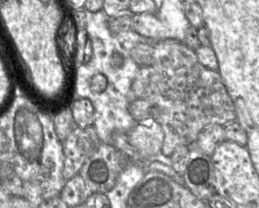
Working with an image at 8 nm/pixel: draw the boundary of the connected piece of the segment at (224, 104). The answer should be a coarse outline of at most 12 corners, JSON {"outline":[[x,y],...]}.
{"outline":[[158,40],[131,100],[158,107],[160,158],[236,121],[218,71]]}

